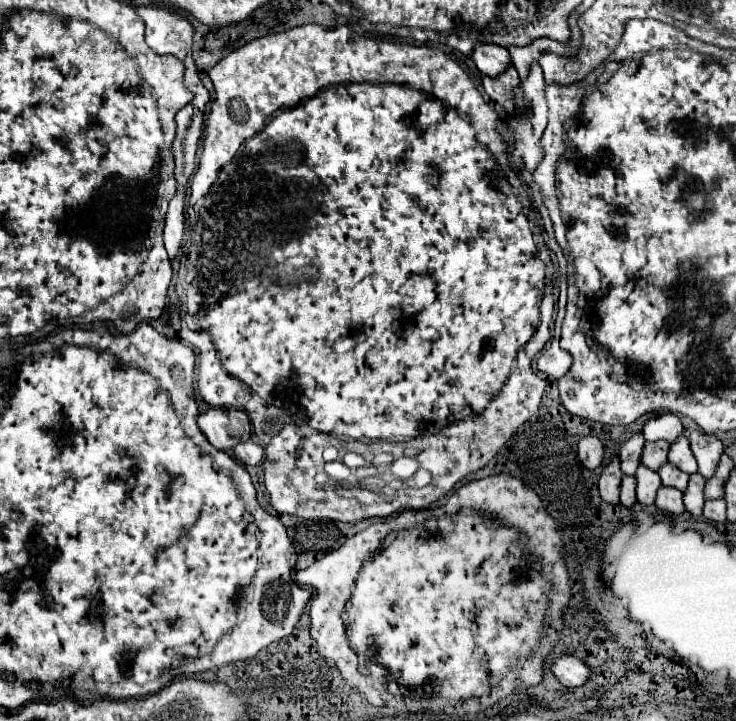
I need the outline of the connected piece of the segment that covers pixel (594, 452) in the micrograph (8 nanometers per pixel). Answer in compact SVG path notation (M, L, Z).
M585 436L581 442L579 442L579 460L583 462L585 468L589 470L595 470L603 464L603 458L605 458L605 448L601 444L599 438L595 436Z

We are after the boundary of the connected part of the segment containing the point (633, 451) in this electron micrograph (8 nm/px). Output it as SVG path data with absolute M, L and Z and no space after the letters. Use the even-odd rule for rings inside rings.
M635 434L631 440L627 440L621 450L619 450L619 458L621 458L621 470L627 476L635 476L637 466L641 464L641 452L643 452L643 434Z

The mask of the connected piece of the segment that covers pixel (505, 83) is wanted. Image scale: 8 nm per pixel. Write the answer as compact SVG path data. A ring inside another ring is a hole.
M513 66L507 68L507 72L503 72L501 76L497 78L489 78L489 76L483 76L483 88L485 92L489 94L489 98L493 102L497 102L499 106L503 106L509 114L515 112L515 104L513 104L513 90L519 86L519 74Z

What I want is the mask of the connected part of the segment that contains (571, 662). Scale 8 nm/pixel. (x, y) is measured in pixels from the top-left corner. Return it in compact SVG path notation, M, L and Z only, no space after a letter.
M561 656L553 664L553 674L565 688L577 688L591 680L593 672L575 656Z

